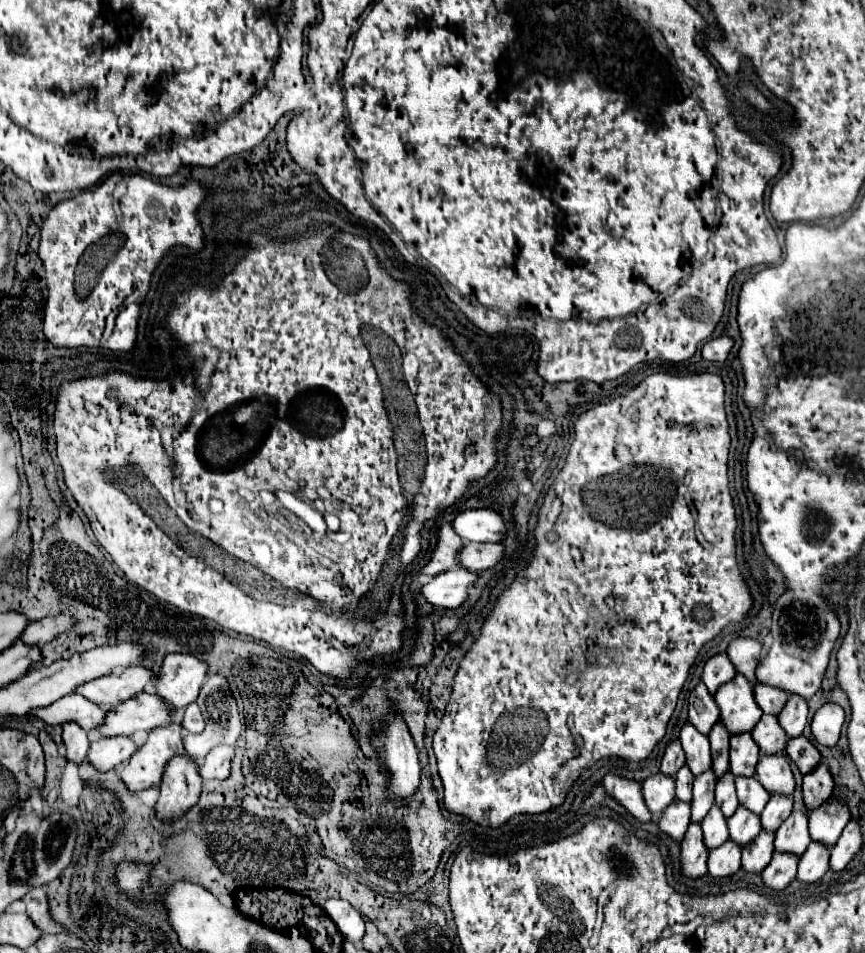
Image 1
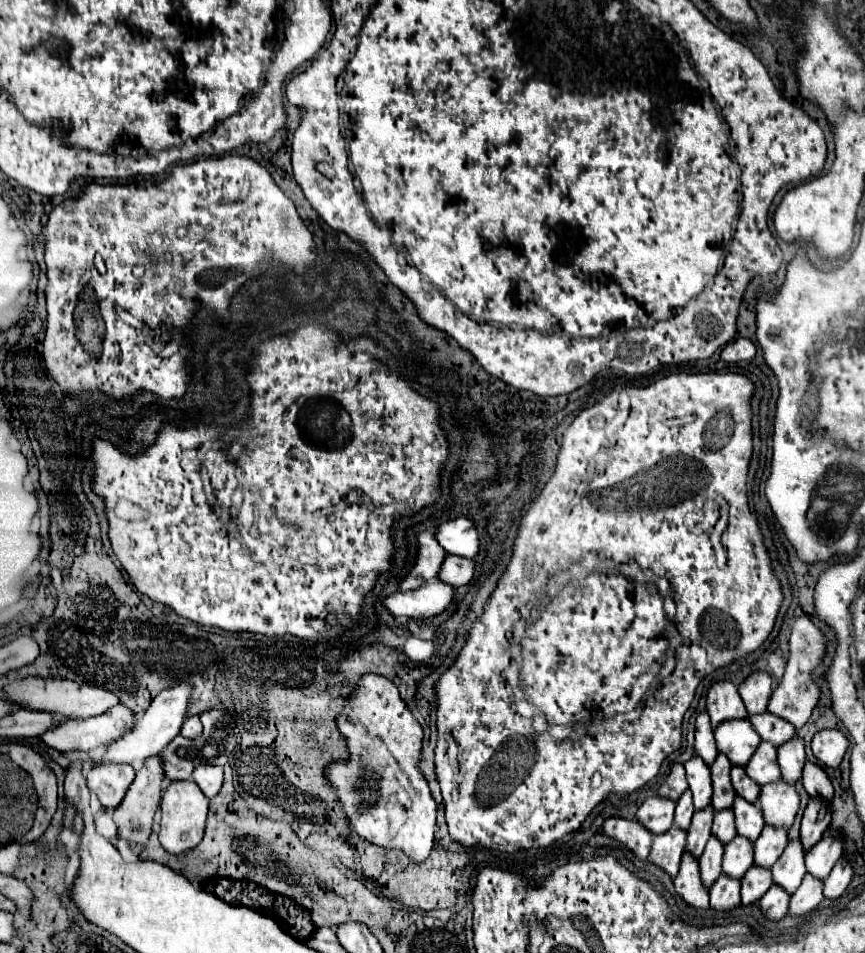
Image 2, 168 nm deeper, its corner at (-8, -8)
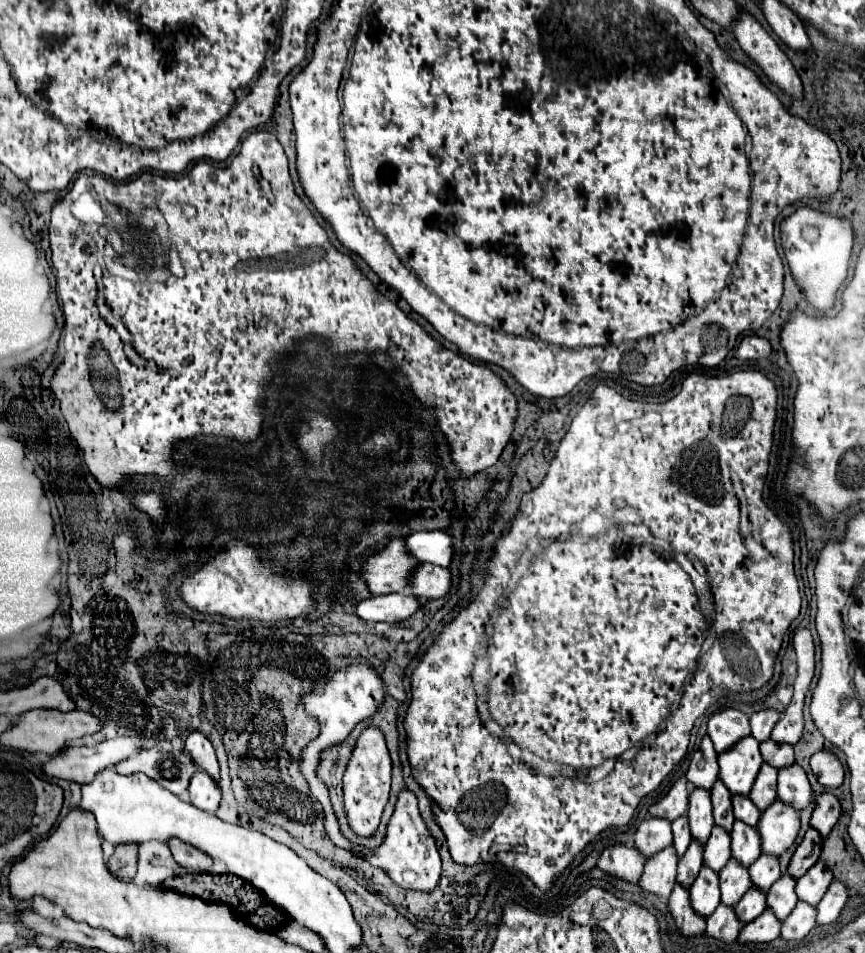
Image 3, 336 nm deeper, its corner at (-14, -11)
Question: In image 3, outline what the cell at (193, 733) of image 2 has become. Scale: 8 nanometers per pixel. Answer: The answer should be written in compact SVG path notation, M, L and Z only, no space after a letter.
M191 732L185 740L185 750L187 754L191 754L195 766L199 766L199 770L203 772L209 772L215 784L219 786L219 764L209 738L201 732Z

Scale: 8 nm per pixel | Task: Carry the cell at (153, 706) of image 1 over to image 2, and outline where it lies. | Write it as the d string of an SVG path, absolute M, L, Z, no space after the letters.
M117 705L117 707L111 707L111 711L105 711L105 715L99 715L99 717L91 717L87 721L75 721L75 719L65 719L59 723L59 727L55 727L53 731L47 731L41 739L57 749L57 751L85 751L89 755L93 753L103 753L107 749L107 745L111 745L113 741L121 739L127 731L131 731L135 725L135 713L129 709L129 707L123 707L123 705Z

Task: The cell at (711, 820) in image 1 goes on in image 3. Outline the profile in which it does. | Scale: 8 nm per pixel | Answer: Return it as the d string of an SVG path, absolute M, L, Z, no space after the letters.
M701 868L697 880L691 884L689 898L695 914L709 918L719 906L719 876L711 874L707 868Z

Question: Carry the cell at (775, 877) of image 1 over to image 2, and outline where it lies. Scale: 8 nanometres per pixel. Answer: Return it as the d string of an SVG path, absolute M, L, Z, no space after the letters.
M771 885L771 889L763 895L763 899L759 901L763 913L769 917L769 919L781 919L787 909L789 909L789 901L791 901L791 895L779 887L779 885Z

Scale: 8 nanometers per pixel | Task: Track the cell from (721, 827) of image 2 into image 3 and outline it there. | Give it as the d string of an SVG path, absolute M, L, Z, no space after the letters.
M715 826L703 852L703 866L711 868L713 872L719 872L731 858L729 844L731 844L731 836L725 830L719 830Z

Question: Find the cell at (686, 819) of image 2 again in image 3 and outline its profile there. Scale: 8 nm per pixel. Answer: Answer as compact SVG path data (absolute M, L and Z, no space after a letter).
M687 816L677 818L671 826L673 826L673 846L675 846L677 856L681 858L681 854L687 850L691 842L691 834L687 834Z

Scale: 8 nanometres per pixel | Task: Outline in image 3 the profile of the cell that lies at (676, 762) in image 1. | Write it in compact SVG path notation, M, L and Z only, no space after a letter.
M679 778L669 790L669 794L649 808L649 814L655 818L667 818L669 822L673 822L687 812L687 802L689 802L687 780Z

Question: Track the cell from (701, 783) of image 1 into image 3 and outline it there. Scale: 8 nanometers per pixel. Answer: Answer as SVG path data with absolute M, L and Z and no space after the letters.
M695 842L689 844L687 852L681 856L679 860L679 866L677 866L677 882L685 888L689 888L699 870L701 870L701 864L703 864L703 850L699 850L699 846L695 846Z

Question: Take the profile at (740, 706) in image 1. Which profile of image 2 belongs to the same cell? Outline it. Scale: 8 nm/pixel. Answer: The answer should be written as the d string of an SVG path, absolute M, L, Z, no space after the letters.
M749 717L745 719L729 719L715 727L717 749L729 757L733 765L747 765L751 755L755 753L761 737L753 729Z

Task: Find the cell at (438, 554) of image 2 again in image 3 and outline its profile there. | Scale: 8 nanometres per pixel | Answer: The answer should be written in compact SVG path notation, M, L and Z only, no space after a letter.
M393 538L377 554L371 554L359 572L359 578L367 584L371 594L387 594L403 590L403 578L407 570L417 566L407 554L403 554L403 538Z

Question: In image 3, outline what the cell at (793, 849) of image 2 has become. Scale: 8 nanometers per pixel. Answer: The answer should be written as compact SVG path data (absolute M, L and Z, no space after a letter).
M785 874L767 892L767 908L775 914L777 920L783 922L791 914L795 904L797 904L797 898L795 898L795 880Z

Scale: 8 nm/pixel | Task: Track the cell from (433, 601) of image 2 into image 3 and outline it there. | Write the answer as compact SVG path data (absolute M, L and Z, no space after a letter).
M383 594L383 596L371 596L367 600L361 600L355 606L355 616L371 622L397 624L413 616L421 606L423 604L415 602L411 594Z

